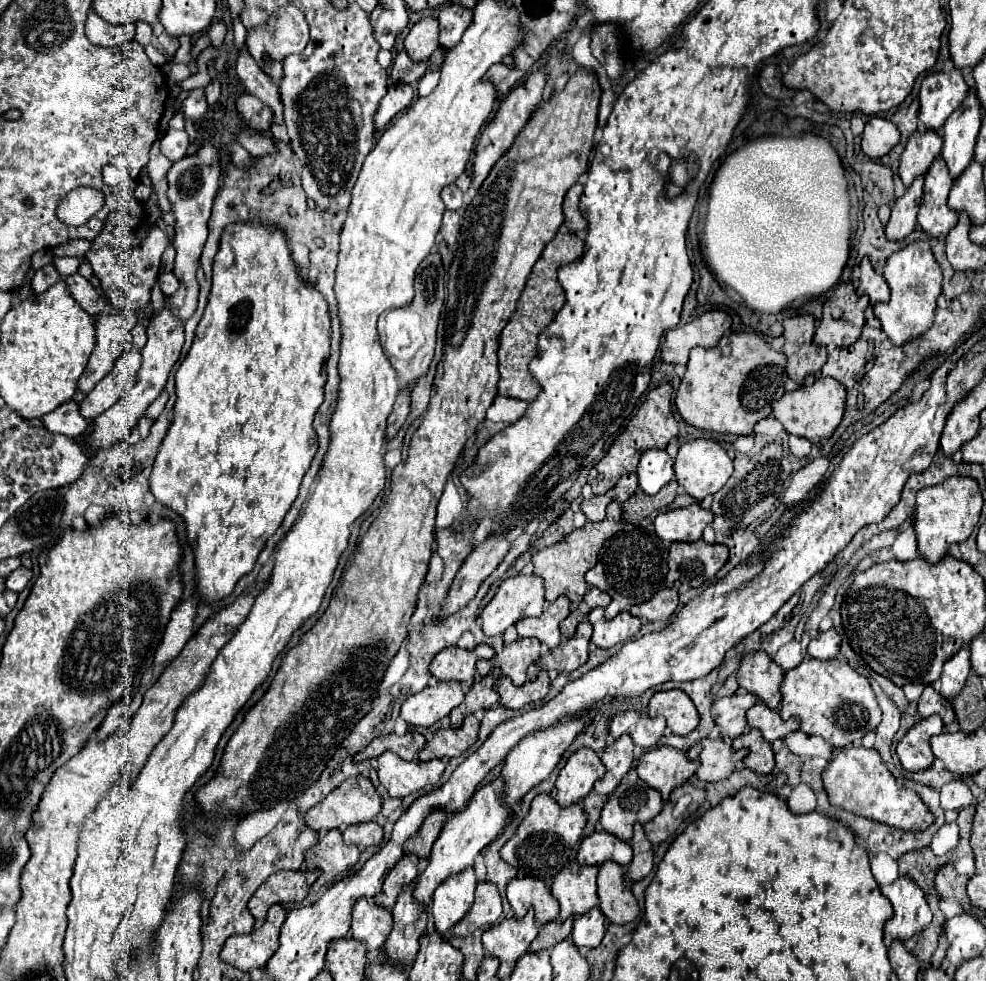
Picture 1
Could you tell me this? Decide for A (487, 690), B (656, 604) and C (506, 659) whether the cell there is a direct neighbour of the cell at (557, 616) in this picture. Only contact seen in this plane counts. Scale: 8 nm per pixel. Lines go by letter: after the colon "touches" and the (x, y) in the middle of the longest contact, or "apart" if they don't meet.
A: apart
B: apart
C: touches (532, 637)

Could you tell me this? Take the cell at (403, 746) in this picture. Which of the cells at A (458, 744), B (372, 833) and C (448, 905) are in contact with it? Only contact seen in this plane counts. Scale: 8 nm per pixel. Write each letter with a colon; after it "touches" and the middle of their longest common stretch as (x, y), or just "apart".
A: touches (420, 750)
B: apart
C: apart

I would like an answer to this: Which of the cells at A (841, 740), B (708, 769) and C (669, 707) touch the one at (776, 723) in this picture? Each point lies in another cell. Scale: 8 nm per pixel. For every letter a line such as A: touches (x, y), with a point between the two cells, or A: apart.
A: touches (789, 717)
B: apart
C: apart

